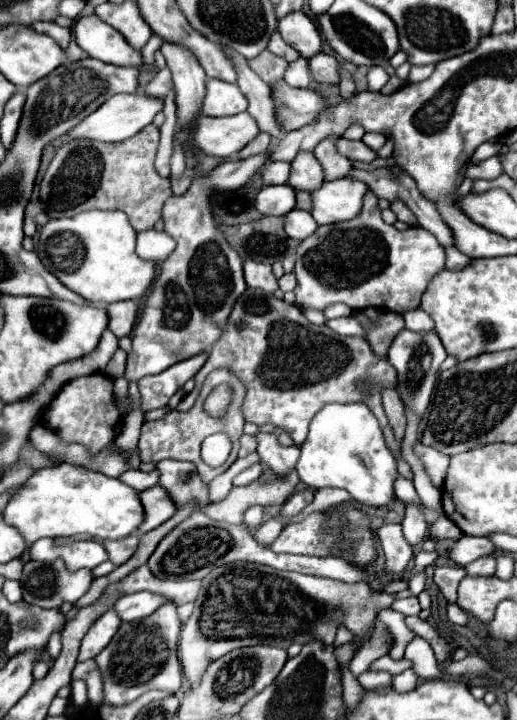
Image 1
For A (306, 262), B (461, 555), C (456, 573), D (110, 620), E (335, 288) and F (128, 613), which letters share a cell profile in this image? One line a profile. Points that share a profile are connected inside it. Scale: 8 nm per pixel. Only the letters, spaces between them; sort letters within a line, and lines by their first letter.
A E
B
C
D
F

